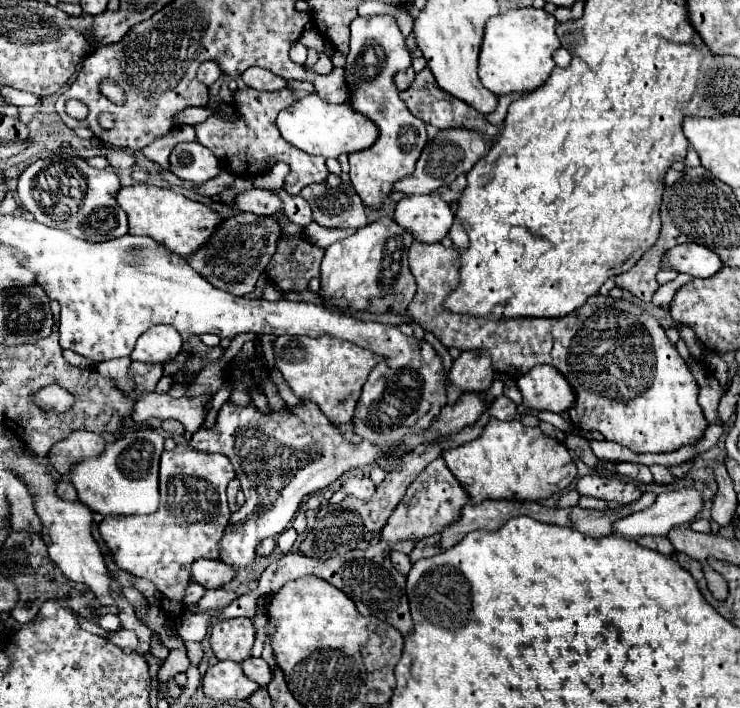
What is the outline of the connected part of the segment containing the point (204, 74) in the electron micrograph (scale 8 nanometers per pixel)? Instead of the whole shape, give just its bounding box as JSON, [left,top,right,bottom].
[197,61,221,87]

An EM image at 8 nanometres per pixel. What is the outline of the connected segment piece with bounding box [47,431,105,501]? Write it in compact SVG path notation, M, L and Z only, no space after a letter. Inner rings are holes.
M73 431L69 433L65 439L57 441L49 455L47 461L59 471L63 473L63 491L59 491L59 497L65 501L75 501L73 497L73 485L67 481L67 473L71 469L71 465L75 465L75 461L81 461L83 457L95 457L95 453L103 451L103 437L89 433L89 431Z

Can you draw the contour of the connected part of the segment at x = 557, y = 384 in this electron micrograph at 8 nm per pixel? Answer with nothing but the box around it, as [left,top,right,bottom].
[517,365,575,413]

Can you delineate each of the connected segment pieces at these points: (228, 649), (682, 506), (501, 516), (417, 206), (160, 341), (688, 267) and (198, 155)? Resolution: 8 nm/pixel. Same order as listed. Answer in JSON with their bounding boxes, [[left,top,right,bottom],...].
[[211,617,253,663],[613,489,701,539],[439,501,527,549],[395,191,453,243],[131,325,183,363],[663,243,723,279],[169,141,223,183]]

